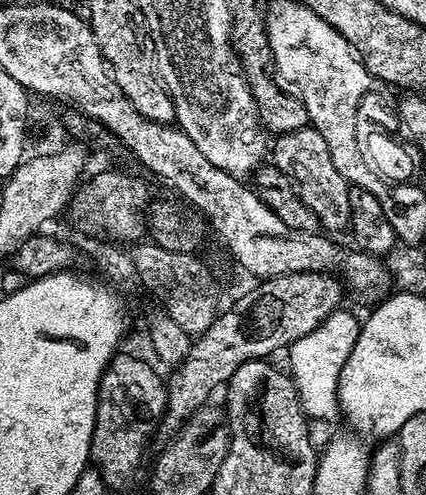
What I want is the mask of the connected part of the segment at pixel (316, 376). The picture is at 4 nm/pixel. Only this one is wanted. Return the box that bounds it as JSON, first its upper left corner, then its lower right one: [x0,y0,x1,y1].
[288,307,359,421]

